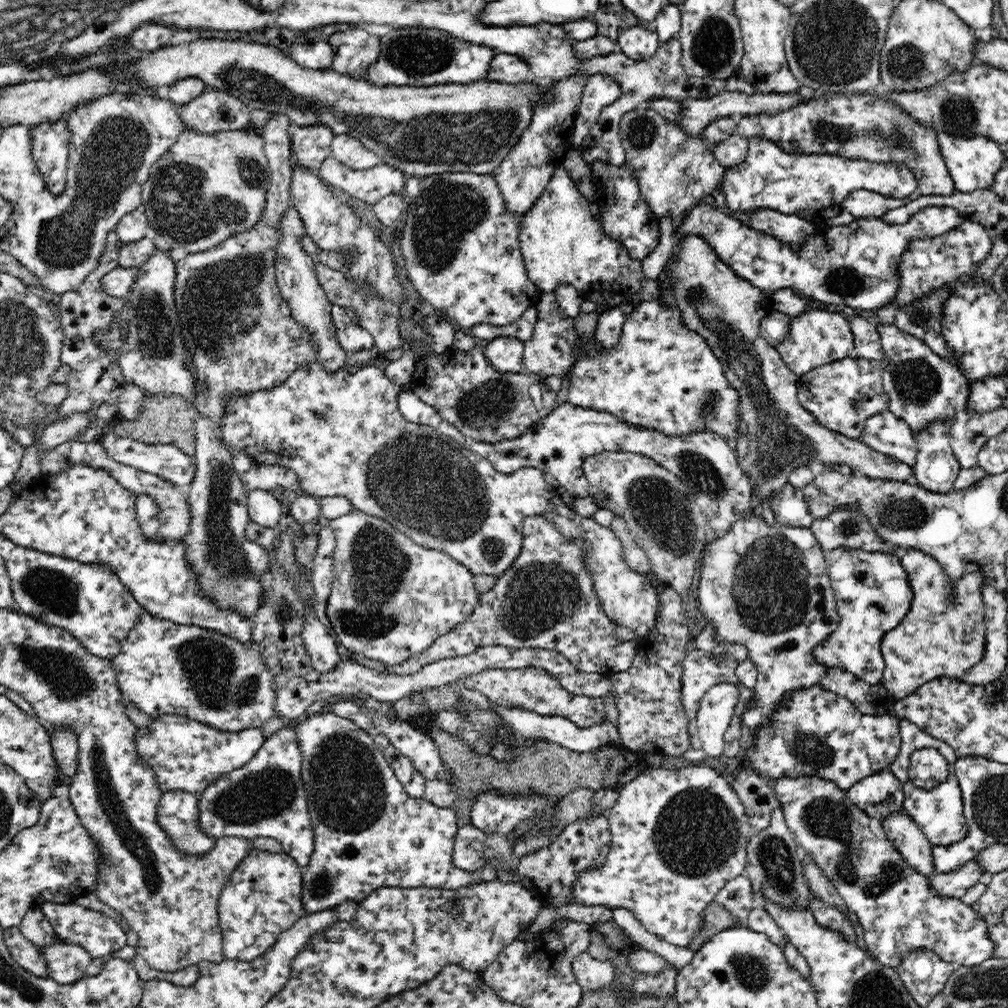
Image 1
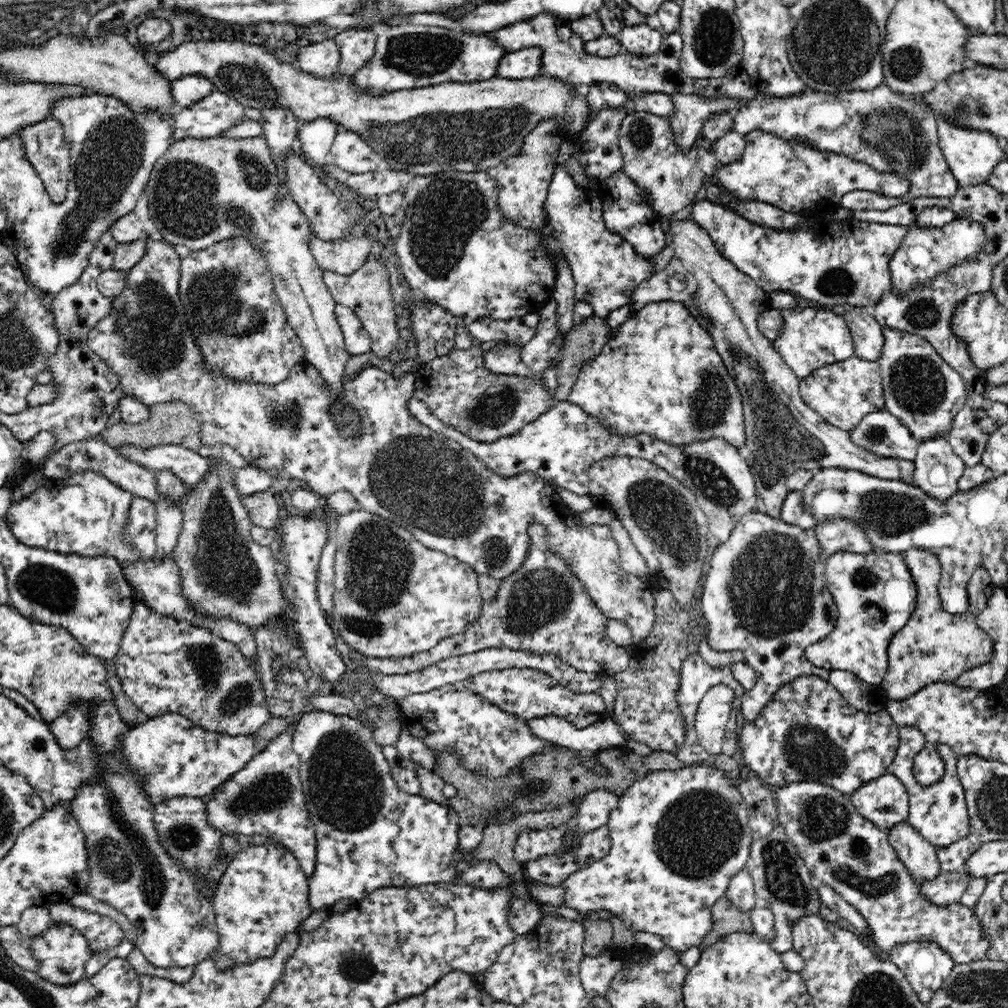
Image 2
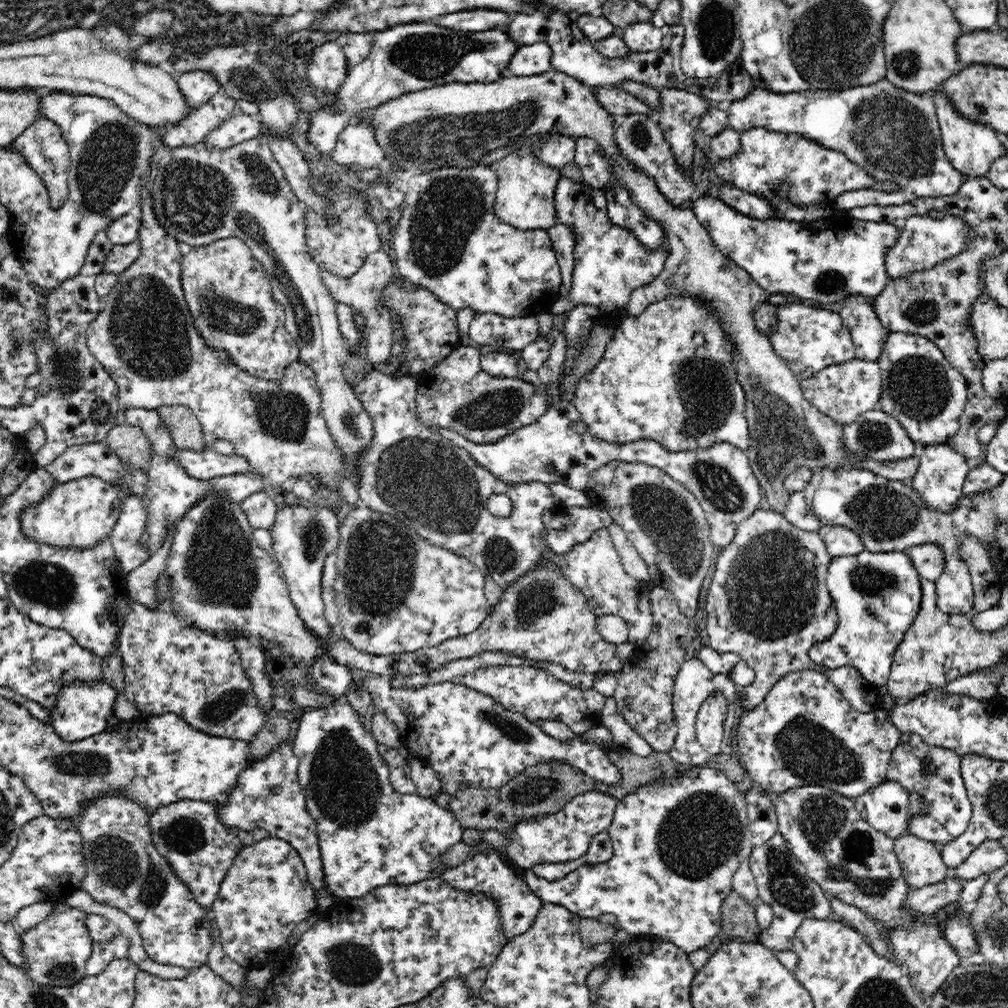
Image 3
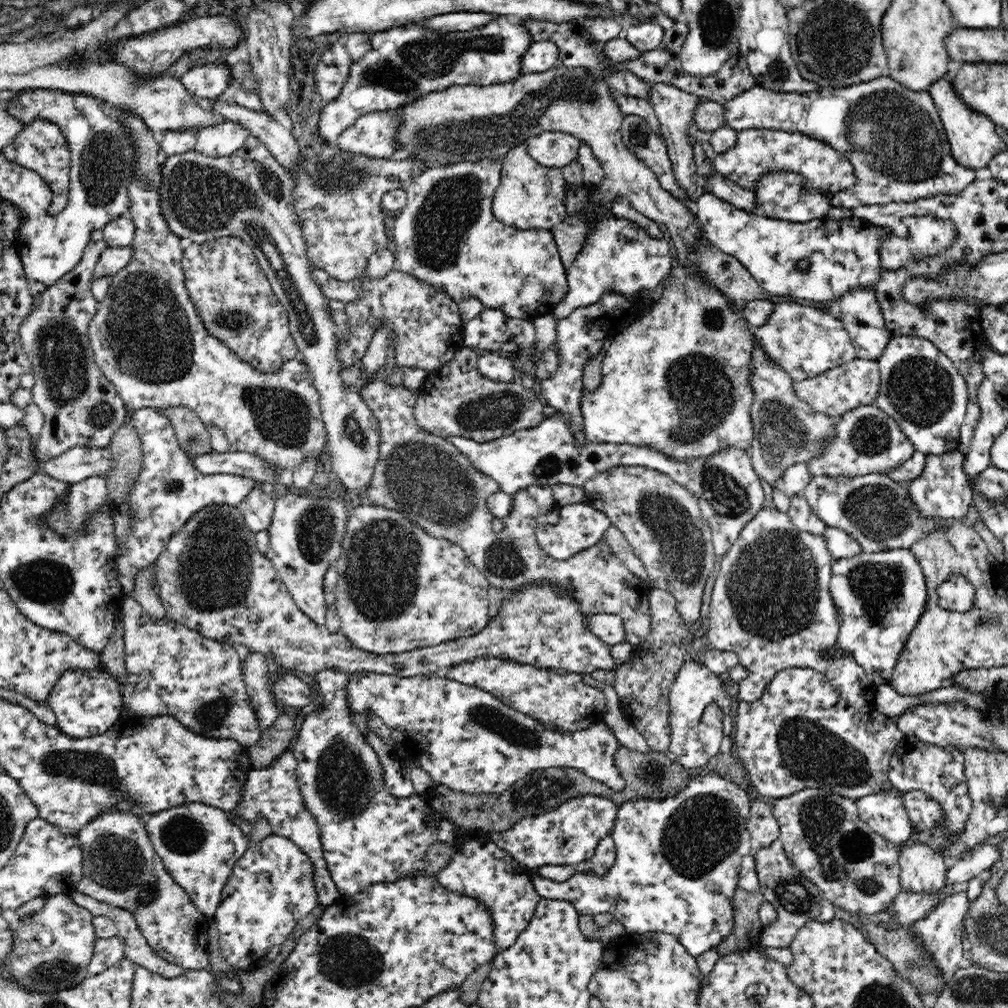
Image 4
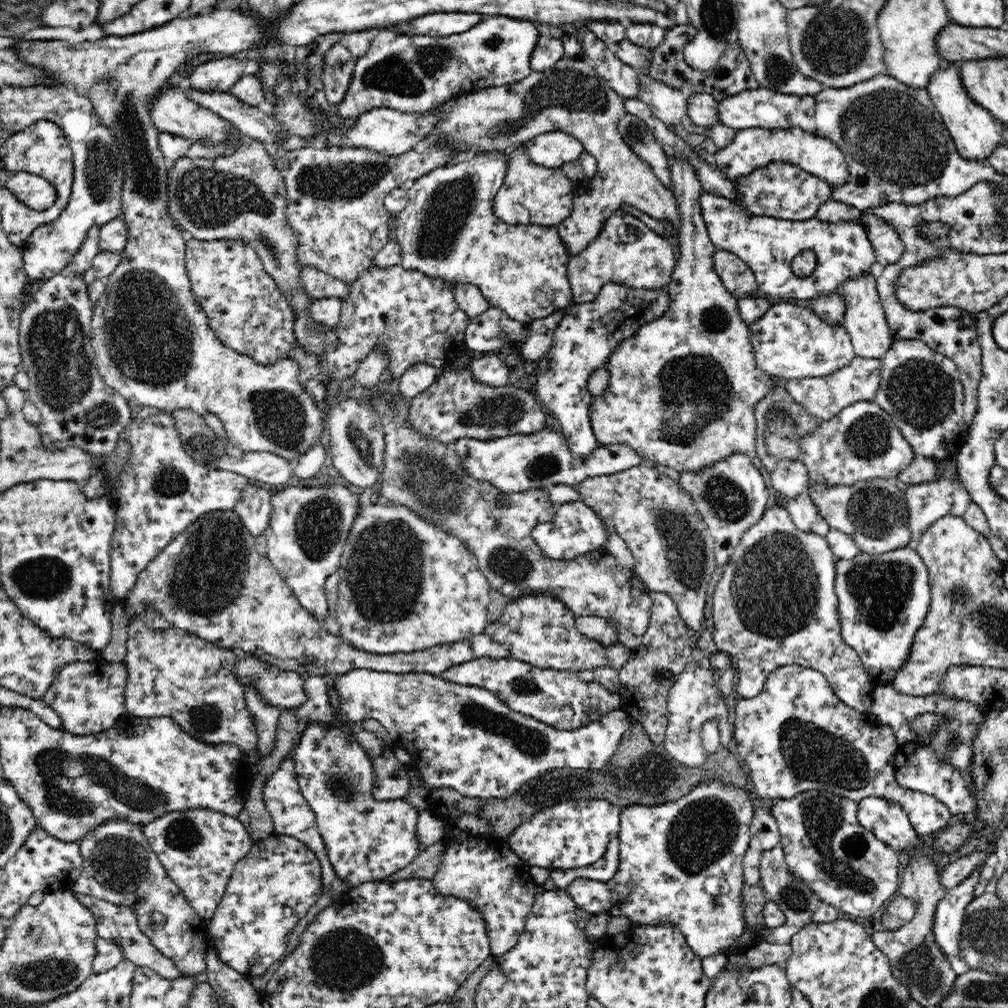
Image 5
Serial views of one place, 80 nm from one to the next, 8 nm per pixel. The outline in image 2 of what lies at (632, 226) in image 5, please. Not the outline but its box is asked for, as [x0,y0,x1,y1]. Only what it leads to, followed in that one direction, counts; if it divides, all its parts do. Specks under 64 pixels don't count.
[532,164,654,317]

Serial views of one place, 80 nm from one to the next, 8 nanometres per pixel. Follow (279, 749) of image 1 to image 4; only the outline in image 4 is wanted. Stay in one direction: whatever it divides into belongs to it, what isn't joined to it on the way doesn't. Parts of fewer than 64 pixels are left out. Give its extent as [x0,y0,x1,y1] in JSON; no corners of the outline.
[230,749,341,907]

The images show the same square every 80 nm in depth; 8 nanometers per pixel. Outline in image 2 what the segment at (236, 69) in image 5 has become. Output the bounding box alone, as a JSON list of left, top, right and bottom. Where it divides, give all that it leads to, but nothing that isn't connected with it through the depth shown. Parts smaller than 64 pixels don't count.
[170,75,212,110]

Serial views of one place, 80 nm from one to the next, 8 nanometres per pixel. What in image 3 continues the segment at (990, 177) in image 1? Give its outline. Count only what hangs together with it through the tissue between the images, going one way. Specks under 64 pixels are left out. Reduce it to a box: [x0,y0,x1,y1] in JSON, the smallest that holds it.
[931,88,1007,180]

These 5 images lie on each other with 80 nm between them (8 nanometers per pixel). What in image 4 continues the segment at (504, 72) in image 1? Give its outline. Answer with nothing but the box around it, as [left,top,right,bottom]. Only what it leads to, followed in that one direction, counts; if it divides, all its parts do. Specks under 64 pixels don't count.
[520,41,558,74]

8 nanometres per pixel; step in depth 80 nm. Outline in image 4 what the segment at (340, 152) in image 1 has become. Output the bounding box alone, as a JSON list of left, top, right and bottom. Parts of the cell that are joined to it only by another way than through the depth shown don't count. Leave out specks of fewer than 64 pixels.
[336,110,399,159]

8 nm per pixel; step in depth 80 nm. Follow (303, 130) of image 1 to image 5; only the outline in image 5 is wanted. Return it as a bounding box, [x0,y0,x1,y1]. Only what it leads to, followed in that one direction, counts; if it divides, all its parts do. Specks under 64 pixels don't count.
[336,15,538,124]

